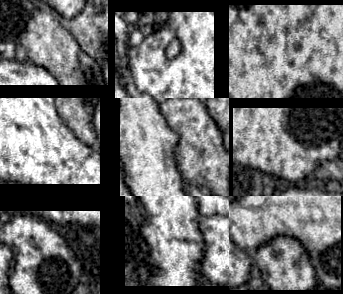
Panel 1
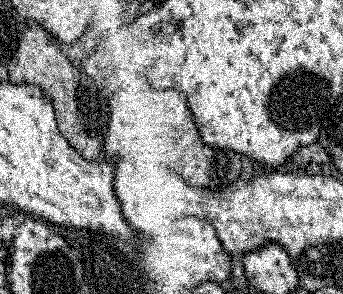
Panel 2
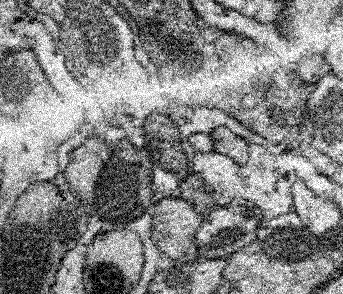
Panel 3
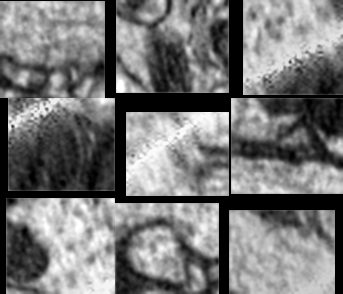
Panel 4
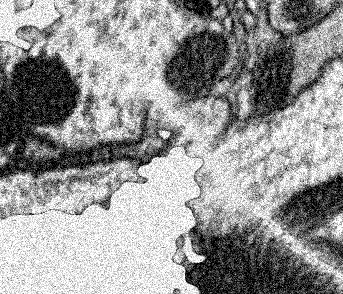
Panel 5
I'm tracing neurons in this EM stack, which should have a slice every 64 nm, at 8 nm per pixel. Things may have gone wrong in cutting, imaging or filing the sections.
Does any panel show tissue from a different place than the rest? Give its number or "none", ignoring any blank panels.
3

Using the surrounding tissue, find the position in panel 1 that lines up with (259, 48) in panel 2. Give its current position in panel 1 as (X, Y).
(273, 57)

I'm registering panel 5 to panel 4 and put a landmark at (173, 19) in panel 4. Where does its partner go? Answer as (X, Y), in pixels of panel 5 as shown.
(264, 30)

